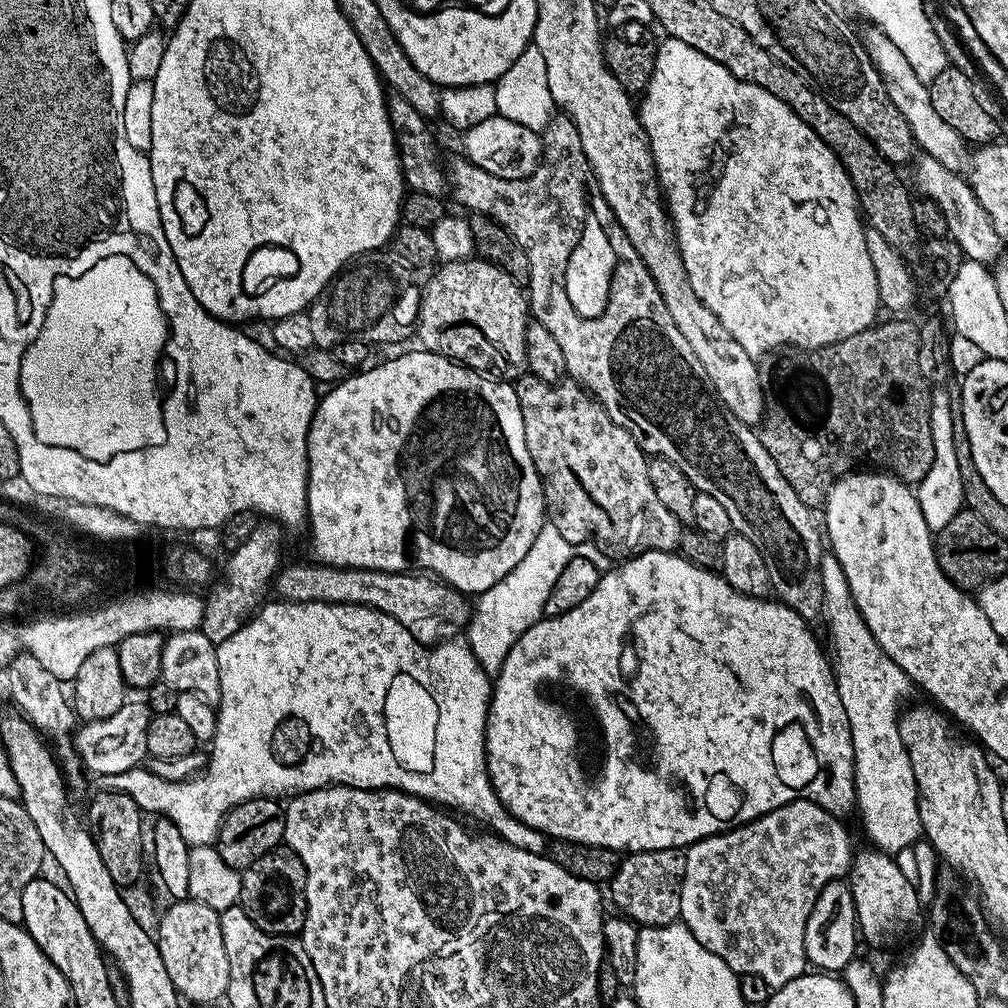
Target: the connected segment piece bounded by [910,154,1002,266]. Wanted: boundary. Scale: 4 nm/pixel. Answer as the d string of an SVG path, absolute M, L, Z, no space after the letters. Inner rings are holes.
M923 154L915 157L910 171L913 172L911 183L914 188L914 183L916 183L915 191L923 199L934 202L934 206L938 206L938 210L942 210L942 214L946 214L948 236L954 242L958 242L958 246L969 261L988 266L988 263L991 265L1001 259L1002 245L998 238L998 230L994 230L994 222L990 222L990 216L986 214L986 210L982 210L982 202L978 202L974 190L960 172L942 166L942 162L938 162L938 158L930 158Z

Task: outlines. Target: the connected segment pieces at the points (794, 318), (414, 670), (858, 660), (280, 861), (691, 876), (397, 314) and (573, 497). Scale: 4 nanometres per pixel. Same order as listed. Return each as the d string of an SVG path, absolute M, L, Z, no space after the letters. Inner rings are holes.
M671 38L665 39L659 45L658 55L654 62L654 70L652 71L652 81L648 83L647 92L643 93L641 103L638 108L638 115L644 125L644 132L648 136L648 149L652 152L652 157L656 163L656 175L660 178L660 187L663 191L666 201L666 207L669 216L672 218L673 225L676 229L676 245L680 247L680 253L684 256L684 265L686 266L686 274L692 280L692 289L694 294L698 294L702 298L704 304L710 306L710 310L716 312L716 317L723 320L726 330L730 330L730 334L734 338L734 342L738 342L742 346L742 350L753 354L759 352L772 352L779 344L804 344L800 346L819 346L821 344L837 344L840 339L850 334L858 334L862 330L872 327L877 323L878 301L876 299L876 279L874 278L874 266L868 264L868 251L866 250L866 242L862 239L862 227L860 228L860 220L862 224L862 213L859 207L854 206L854 193L852 191L852 179L844 175L844 169L838 166L836 153L829 150L826 145L820 143L817 136L805 128L801 120L788 111L788 107L781 104L778 98L774 98L766 90L761 88L753 88L746 83L745 80L733 80L729 72L724 71L721 64L716 64L714 58L706 58L700 56L698 50L694 50L690 46L686 46L686 42L678 42Z
M275 602L276 604L265 603L251 618L247 619L245 623L237 630L236 633L230 635L220 644L216 645L216 657L218 658L218 682L220 683L220 699L218 701L218 719L216 721L216 733L210 742L212 748L212 756L210 752L210 761L207 770L203 774L197 774L189 779L181 782L173 782L170 780L163 780L149 771L146 766L138 768L131 768L122 774L114 774L107 777L106 784L111 791L121 792L130 798L134 798L134 802L140 807L141 813L157 813L161 817L167 817L170 822L178 828L182 838L191 847L206 846L207 844L215 845L220 835L220 825L223 824L225 816L227 816L230 809L238 806L242 802L246 802L250 798L284 798L289 794L299 794L301 792L310 792L314 788L327 788L334 784L345 784L347 788L370 788L373 790L399 790L408 792L412 796L419 796L420 799L431 802L436 806L443 806L445 809L457 808L460 812L465 812L468 816L473 816L476 820L482 820L493 828L495 835L512 844L515 848L521 848L527 852L543 853L546 848L546 837L543 832L534 830L523 824L511 816L507 810L502 806L502 802L498 798L498 794L494 790L490 778L488 777L488 763L486 762L486 750L484 749L484 735L486 734L486 722L488 721L488 703L492 701L492 686L493 681L490 679L489 673L482 670L482 666L478 662L478 658L472 653L472 648L468 644L467 639L460 638L460 640L448 640L445 644L440 644L437 648L423 648L415 639L417 638L413 632L406 630L406 626L402 626L402 622L394 622L394 618L390 618L390 614L382 614L373 608L367 608L361 604L327 604L326 602L298 602L297 604L289 604L287 602Z
M831 554L821 555L820 573L822 574L822 586L824 587L824 611L823 619L828 619L828 636L832 639L832 648L836 651L836 660L834 656L834 675L836 678L836 689L842 698L842 706L846 710L846 718L850 722L850 734L852 735L852 749L854 750L854 762L856 763L856 803L855 807L860 808L860 820L864 823L864 832L873 840L875 847L889 854L897 854L896 852L904 852L916 839L921 839L922 829L920 826L920 795L916 792L916 779L914 778L914 770L912 763L908 757L908 752L904 748L904 743L900 737L900 718L902 715L902 707L900 703L904 700L904 695L910 689L910 681L908 675L895 664L890 657L881 650L878 642L874 638L874 634L870 634L870 630L866 626L866 622L862 618L862 614L858 610L858 606L854 602L854 598L850 594L850 582L846 582L846 574L842 570L842 566L838 562L838 558Z
M287 846L262 854L262 858L243 869L238 904L258 930L269 932L271 936L303 933L306 922L306 870L302 866L302 858L298 858L298 854Z
M789 800L787 804L778 806L774 810L770 810L764 816L759 816L756 820L751 820L748 824L739 824L737 828L729 828L726 832L719 832L716 836L708 836L705 840L700 840L696 844L689 844L684 857L686 858L686 874L682 878L682 910L680 911L680 920L687 923L690 934L694 934L698 938L698 942L702 942L702 946L706 946L706 950L710 950L710 954L718 954L718 958L722 958L722 962L726 962L726 966L733 968L738 974L758 974L758 978L762 978L774 990L783 986L784 983L790 982L791 979L798 978L806 972L806 965L808 964L808 955L804 949L804 939L806 938L806 922L808 921L808 912L784 912L784 908L780 904L804 904L804 906L811 906L816 901L818 894L831 880L840 880L849 875L852 861L854 859L854 847L852 848L852 836L848 833L848 828L844 825L845 821L841 817L834 815L832 812L827 812L821 804L815 804L809 800ZM708 911L705 914L704 920L700 920L700 912Z
M377 250L344 265L334 279L324 287L316 301L308 305L306 311L310 318L313 342L317 348L335 349L343 340L364 340L369 346L376 344L396 344L413 335L420 314L422 288L408 277L409 265L393 256L391 251Z
M525 374L515 381L514 387L526 430L526 450L530 450L540 476L547 519L558 526L558 534L572 544L593 544L602 554L620 562L644 552L676 552L682 535L681 522L654 494L646 453L637 446L636 439L615 424L610 414L571 379L547 384L537 376Z

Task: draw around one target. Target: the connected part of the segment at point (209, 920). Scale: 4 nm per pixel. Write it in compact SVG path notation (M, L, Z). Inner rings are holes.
M191 898L169 903L168 906L160 925L154 928L154 935L162 962L166 962L170 982L174 982L185 1001L193 1000L196 1004L223 1001L230 982L230 958L226 958L226 942L222 942L220 913Z

